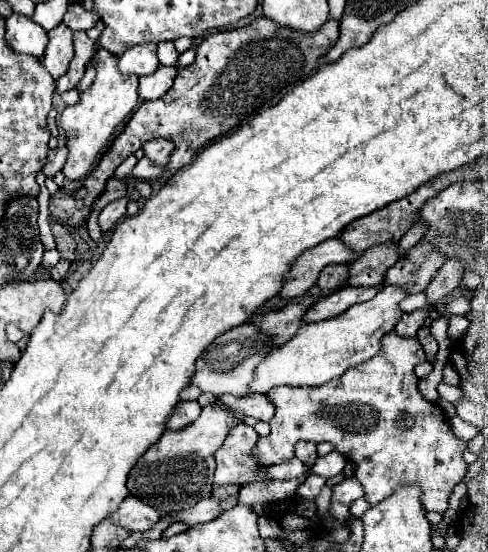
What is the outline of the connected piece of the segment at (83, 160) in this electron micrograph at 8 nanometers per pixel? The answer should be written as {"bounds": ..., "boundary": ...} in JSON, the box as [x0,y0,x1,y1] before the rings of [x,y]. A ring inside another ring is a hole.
{"bounds":[60,49,138,181],"boundary":[[[106,49],[98,51],[96,61],[96,79],[90,85],[88,91],[80,93],[80,101],[74,107],[66,107],[60,115],[60,125],[66,135],[66,147],[68,147],[68,161],[64,165],[66,179],[82,181],[86,175],[92,173],[94,161],[98,155],[102,155],[110,141],[114,139],[116,127],[132,113],[132,109],[138,105],[138,77],[136,75],[120,75],[116,67],[116,55],[112,55]]]}

